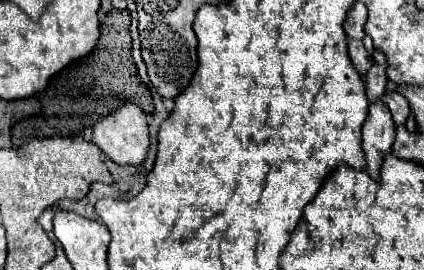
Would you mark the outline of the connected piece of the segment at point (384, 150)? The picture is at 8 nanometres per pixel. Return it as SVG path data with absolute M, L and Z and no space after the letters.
M380 99L370 103L368 119L362 127L362 149L368 163L366 173L376 181L382 159L390 155L394 137L396 137L396 125L392 121L390 109L386 109L386 105L382 105Z

